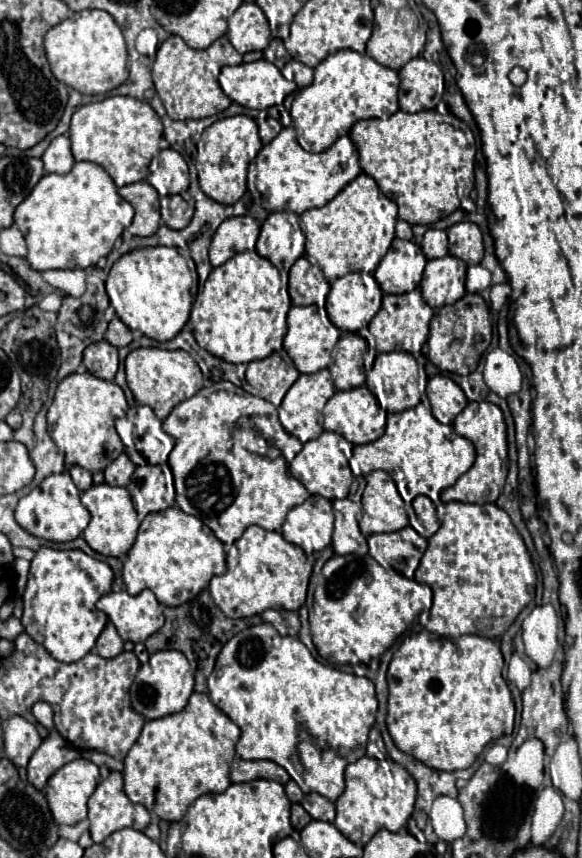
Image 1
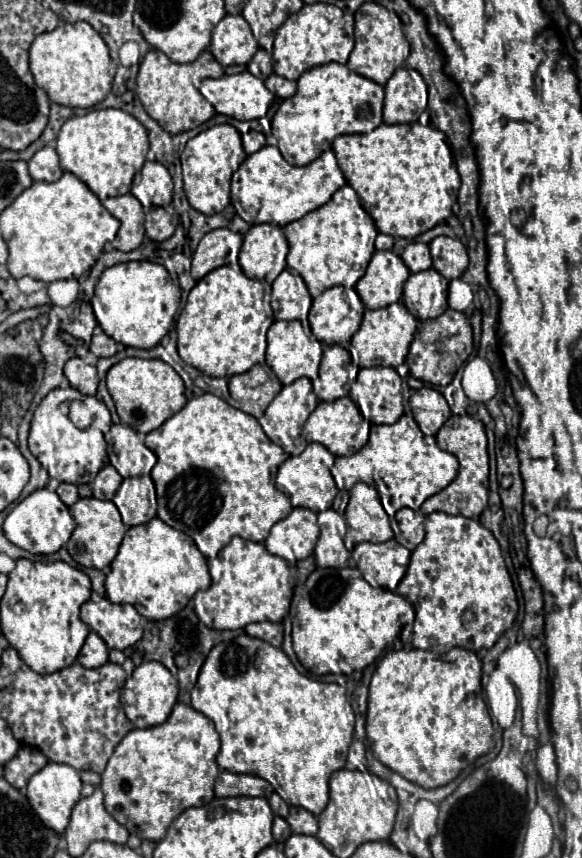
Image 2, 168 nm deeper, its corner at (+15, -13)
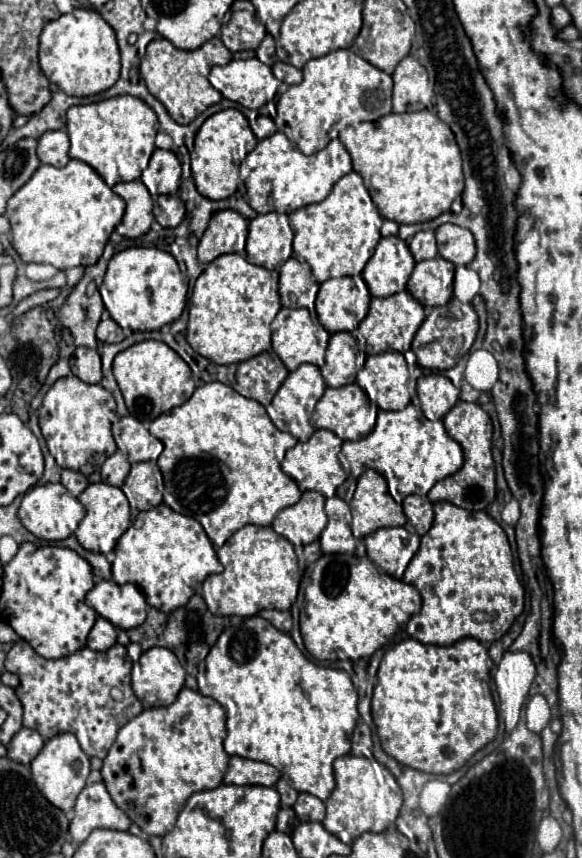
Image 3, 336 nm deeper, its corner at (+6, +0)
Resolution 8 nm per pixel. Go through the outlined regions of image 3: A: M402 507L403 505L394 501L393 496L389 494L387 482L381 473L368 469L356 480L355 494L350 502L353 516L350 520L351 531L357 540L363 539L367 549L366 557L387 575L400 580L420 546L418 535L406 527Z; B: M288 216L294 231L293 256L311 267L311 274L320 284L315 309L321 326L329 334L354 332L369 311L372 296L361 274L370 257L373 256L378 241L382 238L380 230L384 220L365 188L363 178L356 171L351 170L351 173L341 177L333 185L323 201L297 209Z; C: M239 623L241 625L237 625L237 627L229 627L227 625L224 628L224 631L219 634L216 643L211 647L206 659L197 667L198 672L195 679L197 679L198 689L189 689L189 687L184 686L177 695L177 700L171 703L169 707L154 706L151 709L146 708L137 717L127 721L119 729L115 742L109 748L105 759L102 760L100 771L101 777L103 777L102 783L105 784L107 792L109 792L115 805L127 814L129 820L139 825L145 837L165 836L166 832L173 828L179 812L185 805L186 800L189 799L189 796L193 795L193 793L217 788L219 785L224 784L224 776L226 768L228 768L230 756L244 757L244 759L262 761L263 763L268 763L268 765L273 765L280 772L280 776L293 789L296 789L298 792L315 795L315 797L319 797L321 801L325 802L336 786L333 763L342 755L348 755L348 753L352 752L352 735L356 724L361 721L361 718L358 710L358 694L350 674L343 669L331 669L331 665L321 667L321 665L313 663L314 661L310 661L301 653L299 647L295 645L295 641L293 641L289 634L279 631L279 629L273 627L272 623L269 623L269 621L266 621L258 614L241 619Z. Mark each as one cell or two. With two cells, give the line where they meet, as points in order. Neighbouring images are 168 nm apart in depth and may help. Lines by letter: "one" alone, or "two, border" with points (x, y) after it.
A: two, border (405, 526), (379, 528), (362, 538)
B: two, border (360, 277), (347, 275), (330, 277), (320, 284)
C: two, border (196, 690), (213, 698), (224, 710), (226, 733), (222, 744), (223, 748), (230, 755)

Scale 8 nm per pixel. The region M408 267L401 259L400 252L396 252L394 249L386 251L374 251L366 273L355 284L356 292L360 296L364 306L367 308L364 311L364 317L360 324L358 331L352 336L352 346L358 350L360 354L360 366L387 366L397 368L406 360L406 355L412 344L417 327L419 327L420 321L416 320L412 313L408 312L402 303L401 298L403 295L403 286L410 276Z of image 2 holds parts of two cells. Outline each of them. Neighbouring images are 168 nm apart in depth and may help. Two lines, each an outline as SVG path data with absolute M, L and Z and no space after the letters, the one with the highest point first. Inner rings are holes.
M394 249L374 251L368 268L366 268L366 273L358 280L354 288L367 309L386 308L389 304L401 301L403 286L410 273L408 267L401 259L400 252L396 252Z
M402 301L386 308L367 309L358 331L352 336L352 346L360 354L360 366L387 366L397 368L406 360L420 321L408 312Z

